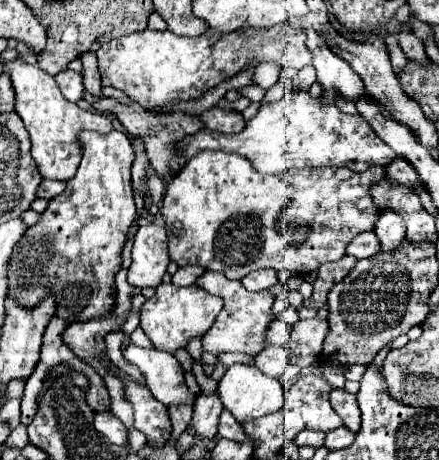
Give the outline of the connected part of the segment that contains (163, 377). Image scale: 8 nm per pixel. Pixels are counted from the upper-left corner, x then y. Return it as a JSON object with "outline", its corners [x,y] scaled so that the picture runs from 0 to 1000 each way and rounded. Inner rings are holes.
{"outline":[[[296,748],[282,778],[323,804],[346,861],[374,883],[446,874],[446,861],[419,839],[419,809],[392,770]]]}

